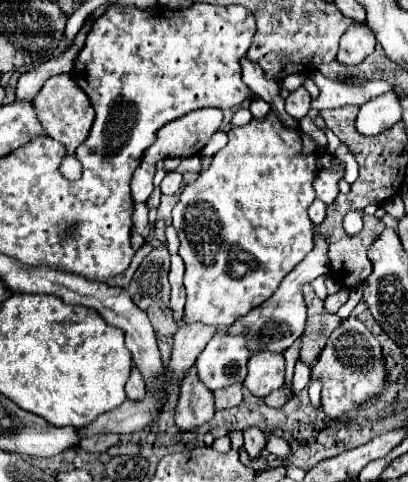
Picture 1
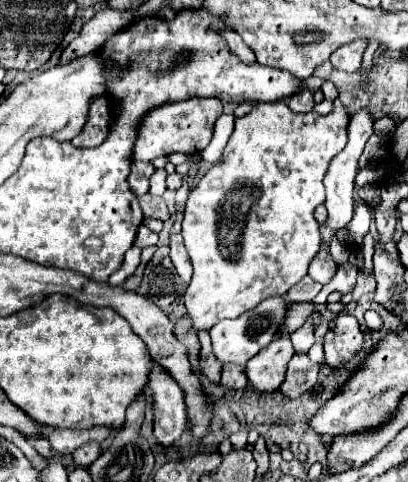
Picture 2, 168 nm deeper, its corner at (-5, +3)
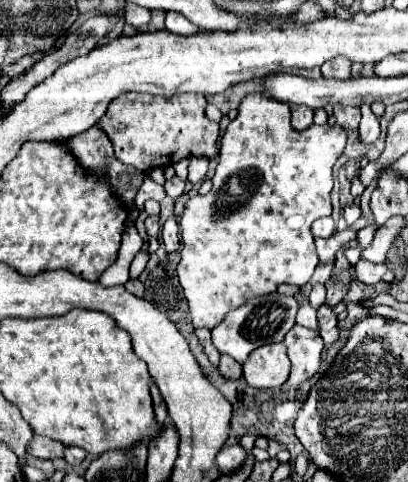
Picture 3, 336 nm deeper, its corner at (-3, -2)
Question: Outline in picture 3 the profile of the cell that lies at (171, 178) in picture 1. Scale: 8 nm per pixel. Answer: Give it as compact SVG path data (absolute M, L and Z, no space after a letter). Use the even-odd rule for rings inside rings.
M174 177L174 179L166 181L166 183L164 183L164 187L166 187L168 197L172 197L172 199L176 199L176 197L180 197L180 195L184 193L184 181L182 181L182 179L178 179L178 177Z

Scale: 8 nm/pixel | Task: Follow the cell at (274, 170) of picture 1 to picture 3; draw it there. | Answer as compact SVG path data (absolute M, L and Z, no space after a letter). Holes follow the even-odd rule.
M252 91L252 93L246 93L240 101L240 107L238 107L238 117L234 121L230 121L226 133L222 135L220 139L220 157L218 157L218 167L216 167L216 173L212 177L212 189L208 195L194 195L190 197L190 201L186 203L186 209L184 209L184 215L182 215L182 221L180 221L180 231L182 231L182 249L180 249L180 263L176 267L176 273L178 273L178 279L180 279L180 285L184 289L184 295L188 299L188 305L190 305L190 317L192 317L192 325L194 327L208 327L212 329L214 325L218 325L222 319L224 319L224 313L244 305L244 301L252 299L252 297L260 297L264 293L274 293L276 287L280 283L290 283L290 285L298 285L298 287L304 287L316 265L318 265L318 255L316 255L316 247L314 247L314 237L312 237L312 223L320 217L326 217L332 213L332 205L330 205L330 191L332 191L332 167L336 163L336 159L342 155L344 151L344 145L346 145L346 131L340 127L340 125L310 125L308 129L304 131L296 131L292 129L290 125L290 109L288 105L268 97L266 93L260 93L260 91Z

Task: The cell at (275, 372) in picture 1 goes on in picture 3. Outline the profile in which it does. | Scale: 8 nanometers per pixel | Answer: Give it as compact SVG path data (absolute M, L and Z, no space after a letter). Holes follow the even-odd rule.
M270 343L254 349L242 369L246 383L252 387L280 387L290 375L290 361L284 343Z

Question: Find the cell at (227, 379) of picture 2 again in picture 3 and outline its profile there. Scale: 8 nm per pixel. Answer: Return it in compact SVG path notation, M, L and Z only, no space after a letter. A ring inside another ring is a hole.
M220 355L220 363L218 363L218 369L224 377L228 379L240 379L242 377L242 365L238 361L234 361L230 355Z

